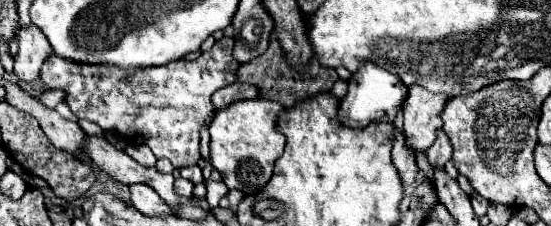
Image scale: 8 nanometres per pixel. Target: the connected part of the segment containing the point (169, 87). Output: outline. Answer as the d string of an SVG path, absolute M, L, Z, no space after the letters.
M224 37L214 43L214 47L206 53L202 53L194 61L178 59L162 67L148 67L144 71L138 71L136 75L122 73L116 67L104 67L104 65L84 65L84 63L72 63L64 61L58 55L50 55L40 71L40 81L46 89L62 89L66 93L66 103L70 105L72 113L78 119L88 119L92 123L98 123L104 131L118 131L122 137L128 137L134 141L134 135L140 137L152 153L160 159L166 157L174 167L188 167L196 165L200 159L200 127L206 119L214 115L214 107L210 103L210 97L216 89L230 85L236 81L236 69L240 67L238 61L232 57L234 41L232 37Z

